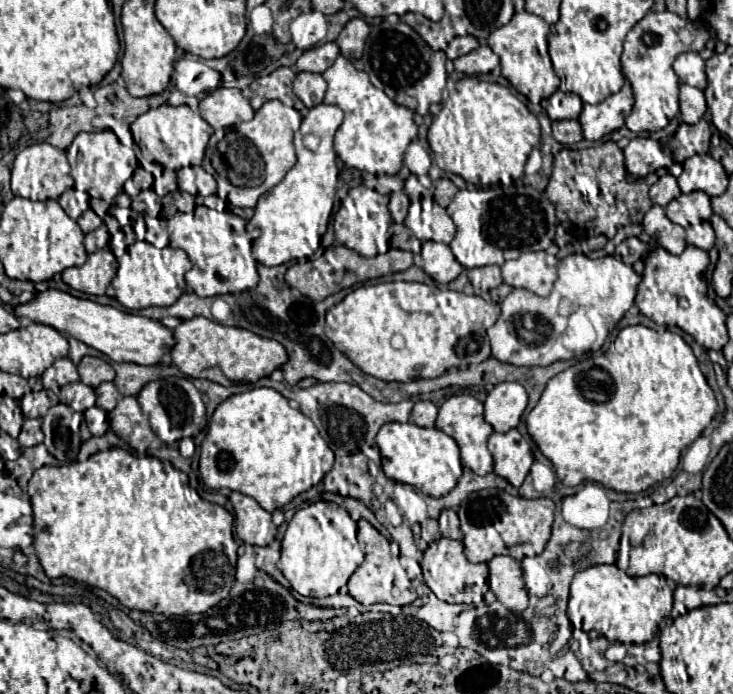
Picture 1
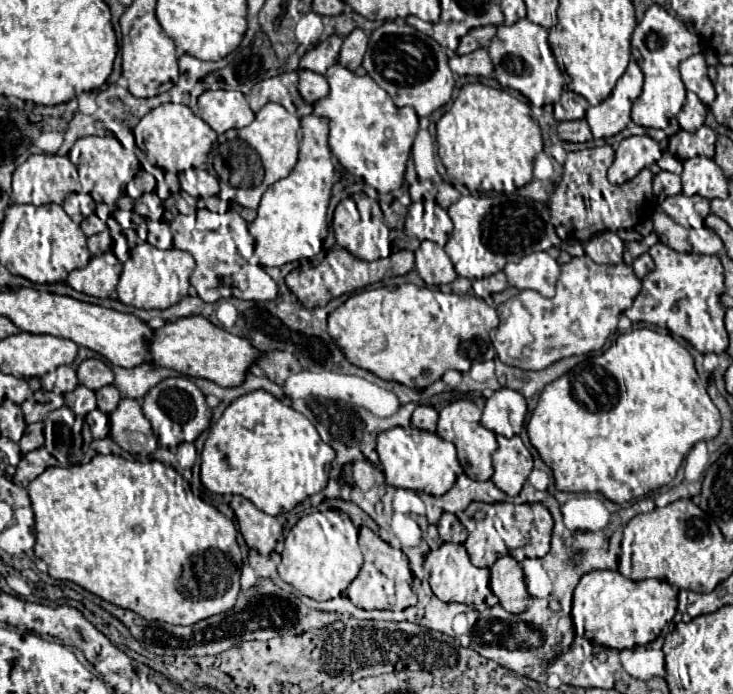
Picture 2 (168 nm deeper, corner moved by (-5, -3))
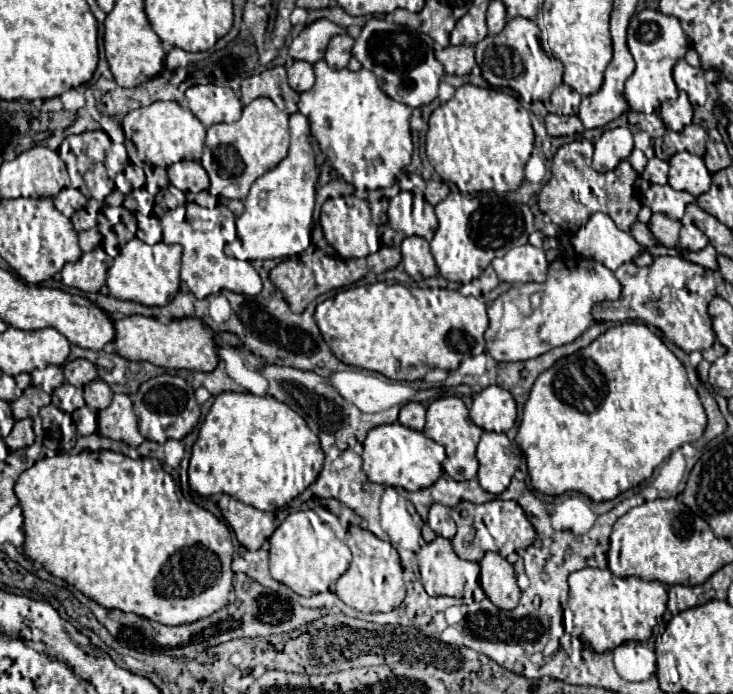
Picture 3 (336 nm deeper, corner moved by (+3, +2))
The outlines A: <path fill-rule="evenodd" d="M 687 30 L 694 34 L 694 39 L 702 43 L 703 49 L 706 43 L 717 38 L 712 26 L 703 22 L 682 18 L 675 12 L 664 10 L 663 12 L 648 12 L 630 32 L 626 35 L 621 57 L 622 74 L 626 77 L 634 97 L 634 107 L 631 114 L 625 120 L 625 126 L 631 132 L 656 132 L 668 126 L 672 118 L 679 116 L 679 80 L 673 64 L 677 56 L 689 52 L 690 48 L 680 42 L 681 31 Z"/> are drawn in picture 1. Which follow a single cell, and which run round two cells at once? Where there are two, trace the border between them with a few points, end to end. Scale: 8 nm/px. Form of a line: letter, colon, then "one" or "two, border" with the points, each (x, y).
A: one

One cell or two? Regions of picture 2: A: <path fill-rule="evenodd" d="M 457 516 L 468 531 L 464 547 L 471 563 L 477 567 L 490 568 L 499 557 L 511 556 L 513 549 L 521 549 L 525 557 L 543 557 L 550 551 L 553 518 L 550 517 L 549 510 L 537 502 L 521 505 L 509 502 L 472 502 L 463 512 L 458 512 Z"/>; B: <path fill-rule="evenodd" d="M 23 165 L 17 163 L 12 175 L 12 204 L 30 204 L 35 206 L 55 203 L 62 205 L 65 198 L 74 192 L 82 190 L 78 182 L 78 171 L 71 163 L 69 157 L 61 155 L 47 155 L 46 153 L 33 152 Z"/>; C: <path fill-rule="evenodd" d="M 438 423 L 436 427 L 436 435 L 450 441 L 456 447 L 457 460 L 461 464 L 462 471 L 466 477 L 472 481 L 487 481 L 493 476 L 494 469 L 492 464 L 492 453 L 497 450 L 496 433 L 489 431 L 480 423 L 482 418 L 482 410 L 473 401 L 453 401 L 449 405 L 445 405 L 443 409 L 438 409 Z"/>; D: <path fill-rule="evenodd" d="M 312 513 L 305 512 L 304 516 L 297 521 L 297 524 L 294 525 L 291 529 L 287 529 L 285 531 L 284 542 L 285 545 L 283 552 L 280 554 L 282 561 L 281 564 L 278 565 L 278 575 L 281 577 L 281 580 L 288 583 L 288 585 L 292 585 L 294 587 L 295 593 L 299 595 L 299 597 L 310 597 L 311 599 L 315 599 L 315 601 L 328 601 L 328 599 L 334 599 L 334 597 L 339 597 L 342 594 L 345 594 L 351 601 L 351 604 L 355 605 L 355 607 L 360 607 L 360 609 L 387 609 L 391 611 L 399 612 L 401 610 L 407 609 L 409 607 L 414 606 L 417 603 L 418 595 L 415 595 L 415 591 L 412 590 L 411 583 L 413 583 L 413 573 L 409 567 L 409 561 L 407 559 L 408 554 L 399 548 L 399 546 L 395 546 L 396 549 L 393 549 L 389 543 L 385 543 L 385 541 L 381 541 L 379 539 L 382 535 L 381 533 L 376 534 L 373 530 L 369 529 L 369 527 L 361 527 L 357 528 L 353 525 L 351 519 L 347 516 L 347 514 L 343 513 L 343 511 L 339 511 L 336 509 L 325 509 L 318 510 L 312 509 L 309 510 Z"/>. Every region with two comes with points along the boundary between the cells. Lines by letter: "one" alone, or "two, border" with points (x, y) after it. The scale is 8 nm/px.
A: one
B: one
C: one
D: two, border (359, 528), (357, 543), (363, 560), (357, 574), (346, 587), (345, 593)

